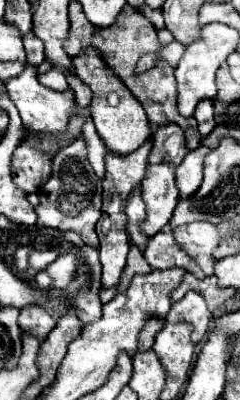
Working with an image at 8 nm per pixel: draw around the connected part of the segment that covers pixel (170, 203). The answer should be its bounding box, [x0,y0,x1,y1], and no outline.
[141,163,179,239]

